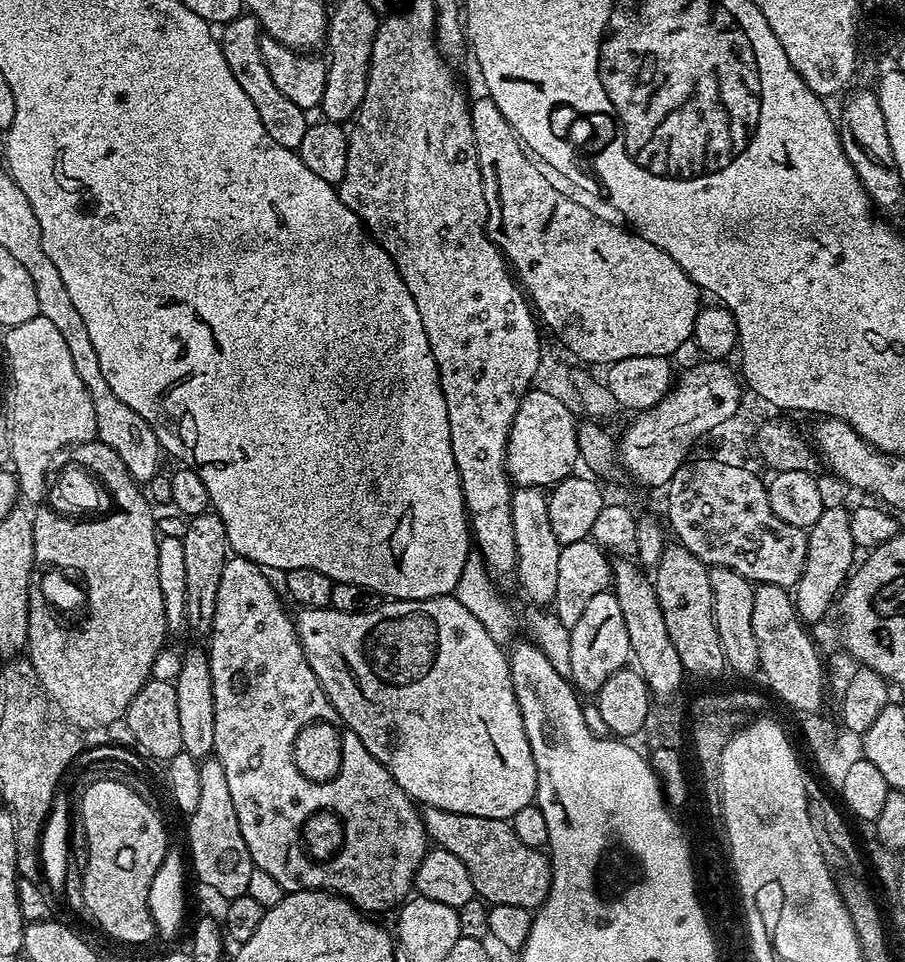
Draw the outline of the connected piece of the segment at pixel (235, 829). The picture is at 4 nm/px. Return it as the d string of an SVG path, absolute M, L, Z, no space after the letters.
M215 758L201 760L198 778L200 799L186 825L186 852L190 857L190 868L193 873L196 871L197 878L210 891L230 901L247 893L254 865L250 850L246 850L246 838L242 838L242 829L238 826L238 813L234 811L234 802L230 799L230 785L226 783L222 762Z

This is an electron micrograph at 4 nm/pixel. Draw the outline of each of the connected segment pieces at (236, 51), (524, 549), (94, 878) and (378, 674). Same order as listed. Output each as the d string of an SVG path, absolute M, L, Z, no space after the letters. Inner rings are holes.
M241 14L236 20L223 25L219 29L218 39L220 49L226 58L226 66L230 66L230 74L234 74L234 79L242 90L250 97L250 102L254 102L254 110L258 110L258 118L262 118L262 126L266 126L266 134L278 142L278 146L286 146L293 150L298 150L302 146L302 138L306 138L310 120L306 118L305 109L294 106L278 86L274 86L273 79L270 78L270 70L266 70L266 62L262 62L262 50L260 49L260 37L262 29L251 14Z
M517 487L512 493L512 517L514 518L514 542L516 543L515 579L520 579L520 588L536 604L551 605L554 594L558 590L558 554L561 544L554 538L554 530L550 530L550 514L548 513L548 497L539 488Z
M96 778L80 796L78 818L84 823L84 833L89 846L89 862L83 868L88 875L88 904L108 932L122 934L124 942L139 940L142 946L149 943L149 936L157 935L156 926L149 919L147 892L149 880L154 878L154 862L162 862L167 851L162 848L162 833L154 822L152 812L146 811L146 802L131 783L123 784L120 778Z
M455 595L426 598L425 600L388 600L381 602L377 608L358 614L342 614L331 606L326 608L300 608L294 616L296 633L300 639L302 650L306 654L306 662L310 662L310 670L318 678L326 698L334 706L334 710L342 718L342 722L370 750L388 773L402 786L402 790L417 805L424 808L437 808L453 812L459 816L477 816L478 818L494 818L511 821L522 806L530 806L536 798L536 767L534 754L530 754L530 742L526 738L526 726L522 722L522 710L518 706L518 698L514 694L514 682L508 665L508 652L494 638L490 638L486 626L456 600Z

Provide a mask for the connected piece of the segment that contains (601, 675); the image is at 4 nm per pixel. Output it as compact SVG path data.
M609 590L597 594L578 618L578 626L570 630L570 670L571 681L581 693L599 692L606 678L629 663L632 655L630 634L626 634L626 622L618 607L615 592Z

